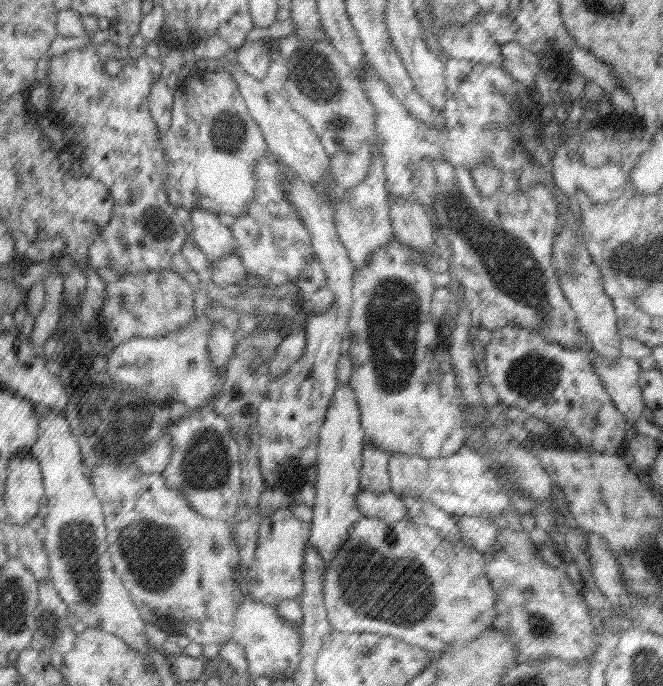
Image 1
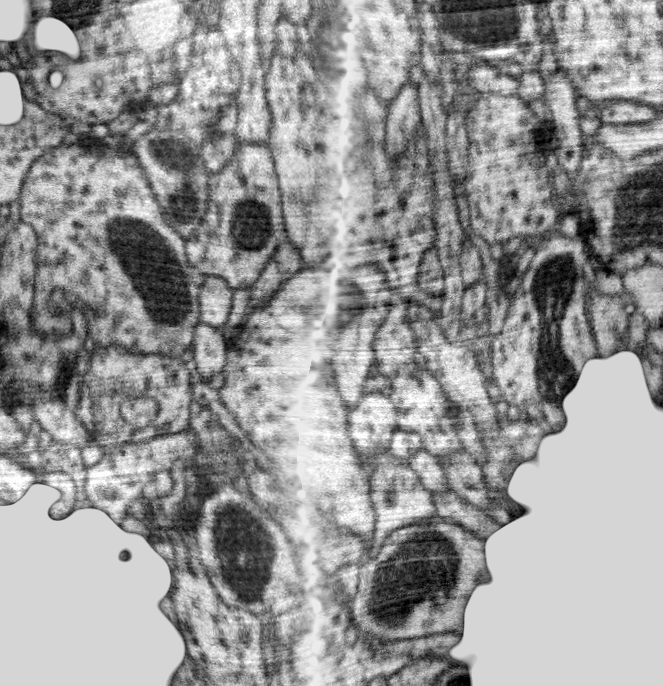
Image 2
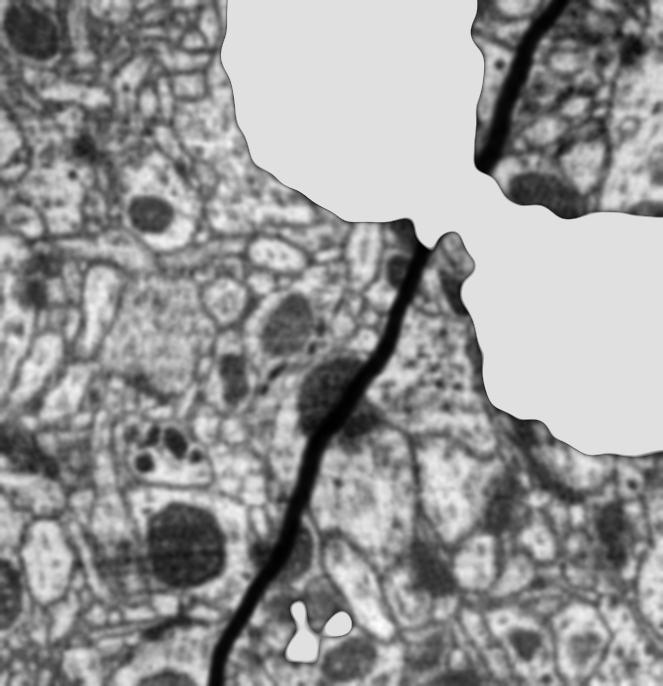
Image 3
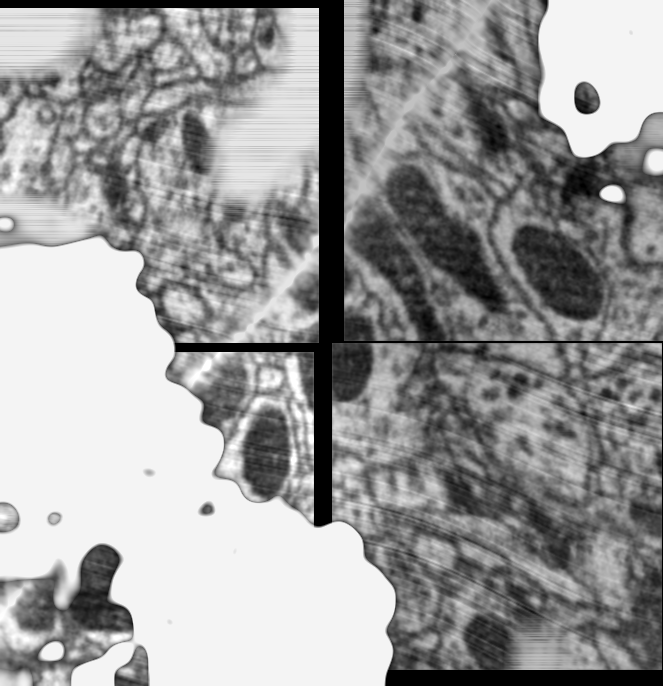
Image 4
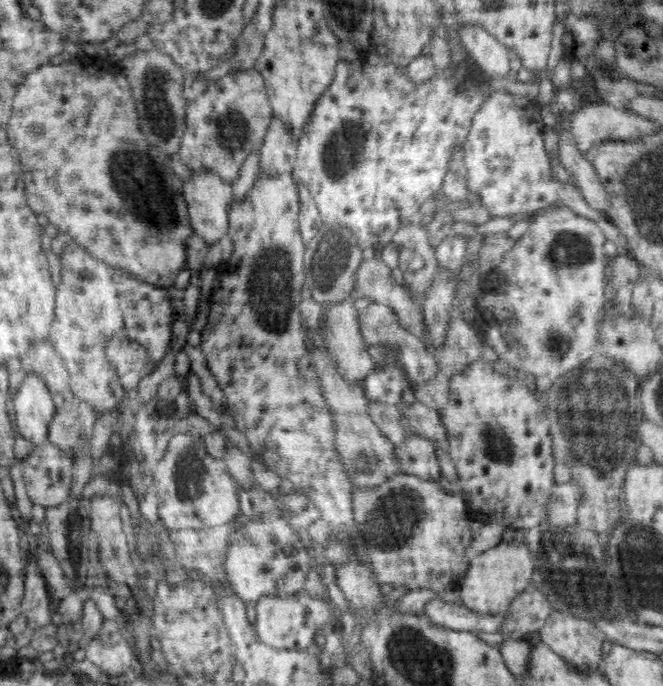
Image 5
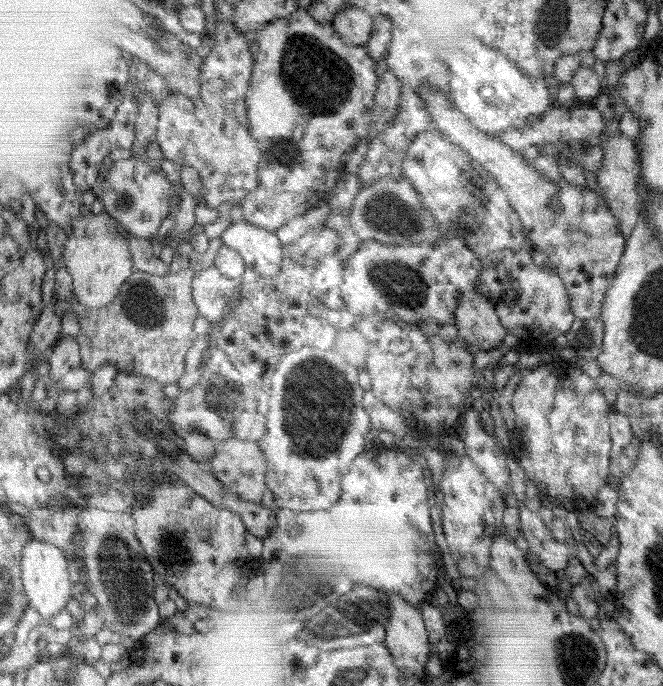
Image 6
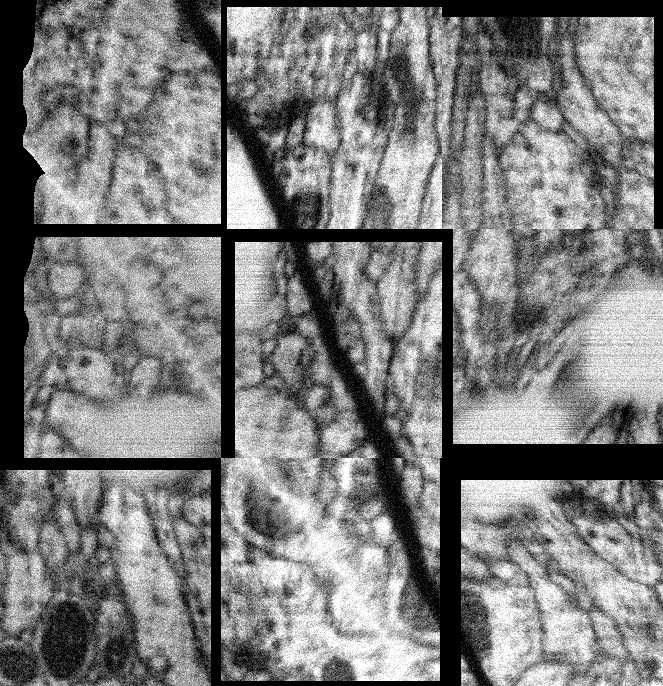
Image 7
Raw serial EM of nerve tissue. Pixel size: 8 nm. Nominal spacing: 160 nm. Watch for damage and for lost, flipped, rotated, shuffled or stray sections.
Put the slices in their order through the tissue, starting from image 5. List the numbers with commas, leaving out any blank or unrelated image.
5, 2, 7, 1, 4, 3, 6

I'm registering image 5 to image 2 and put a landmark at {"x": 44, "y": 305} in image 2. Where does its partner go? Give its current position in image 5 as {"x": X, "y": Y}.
{"x": 26, "y": 221}

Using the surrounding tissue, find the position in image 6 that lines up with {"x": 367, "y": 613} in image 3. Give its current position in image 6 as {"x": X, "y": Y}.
{"x": 389, "y": 622}

